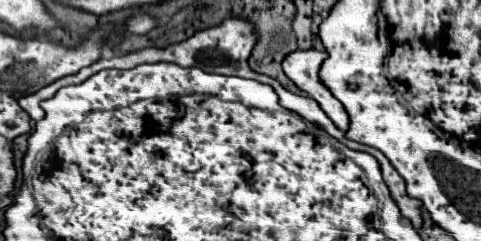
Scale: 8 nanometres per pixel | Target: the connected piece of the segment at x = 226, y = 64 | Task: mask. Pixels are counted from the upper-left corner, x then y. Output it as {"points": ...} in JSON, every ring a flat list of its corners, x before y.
{"points":[[228,18,224,20,220,26,214,28,206,28,196,32,194,36,190,36,188,40,180,42,180,44,170,44,166,48,144,48,144,50,136,50,130,54,120,54,120,56,112,56,112,58,100,58,98,62,82,68,78,74,70,74,66,78,60,78,48,86,44,86,42,90,34,92,34,94,26,94,18,100,18,104,30,114,32,120,40,120,42,118,42,110,40,110,40,100,52,98,56,94,58,88,68,86,68,84,80,84,86,78,90,78,92,74,100,72,104,69,127,70,138,66,138,64,146,64,146,62,178,62,180,66,196,66,202,70,212,70,214,74,226,74,226,76,242,76,242,78,252,78,252,68,248,66,248,56,252,52,252,44,256,42,254,38,254,30,246,20,238,20,238,18]]}

